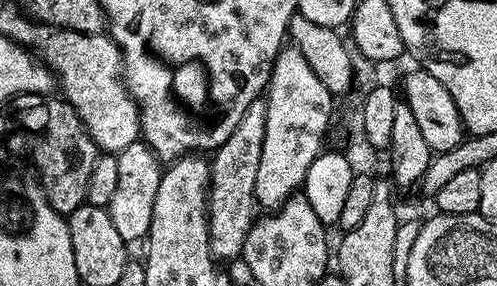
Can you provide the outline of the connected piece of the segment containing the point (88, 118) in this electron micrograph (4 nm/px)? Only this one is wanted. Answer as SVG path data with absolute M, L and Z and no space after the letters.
M56 28L49 34L42 61L52 71L59 89L64 89L67 105L78 112L97 151L118 155L122 148L141 141L140 107L124 84L124 58L118 43L107 33L83 34Z

